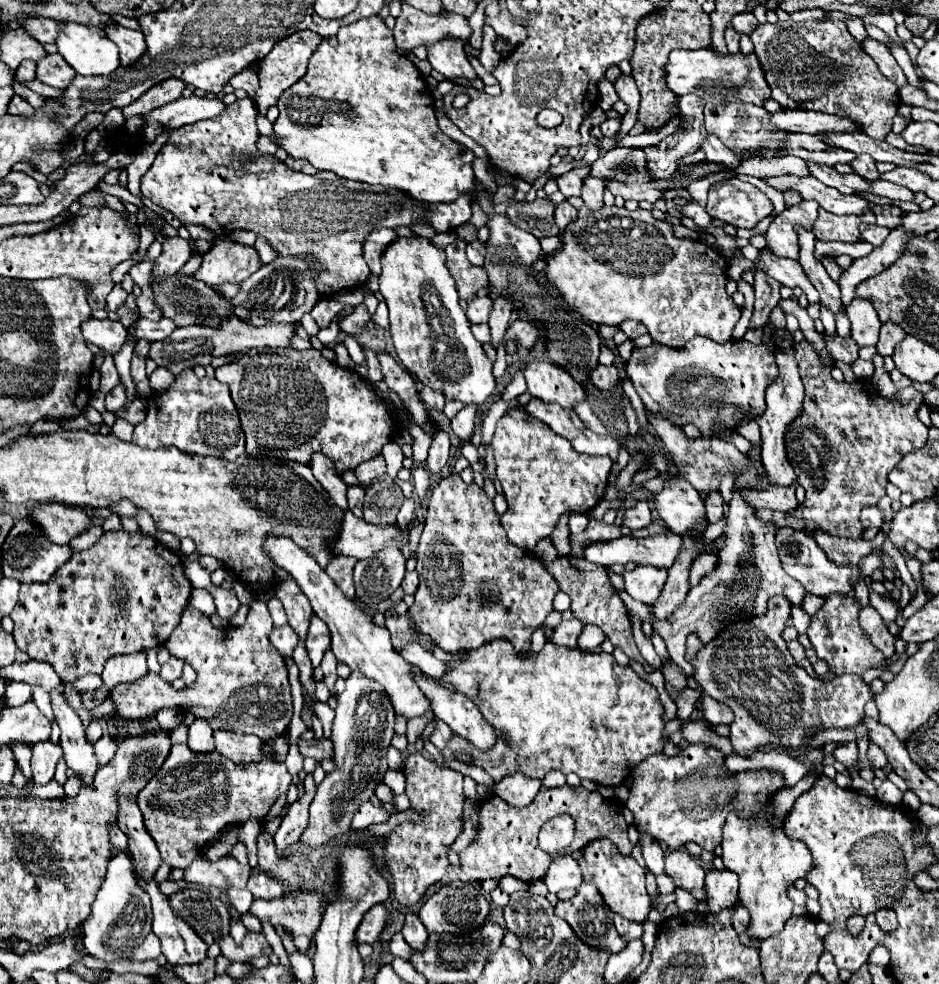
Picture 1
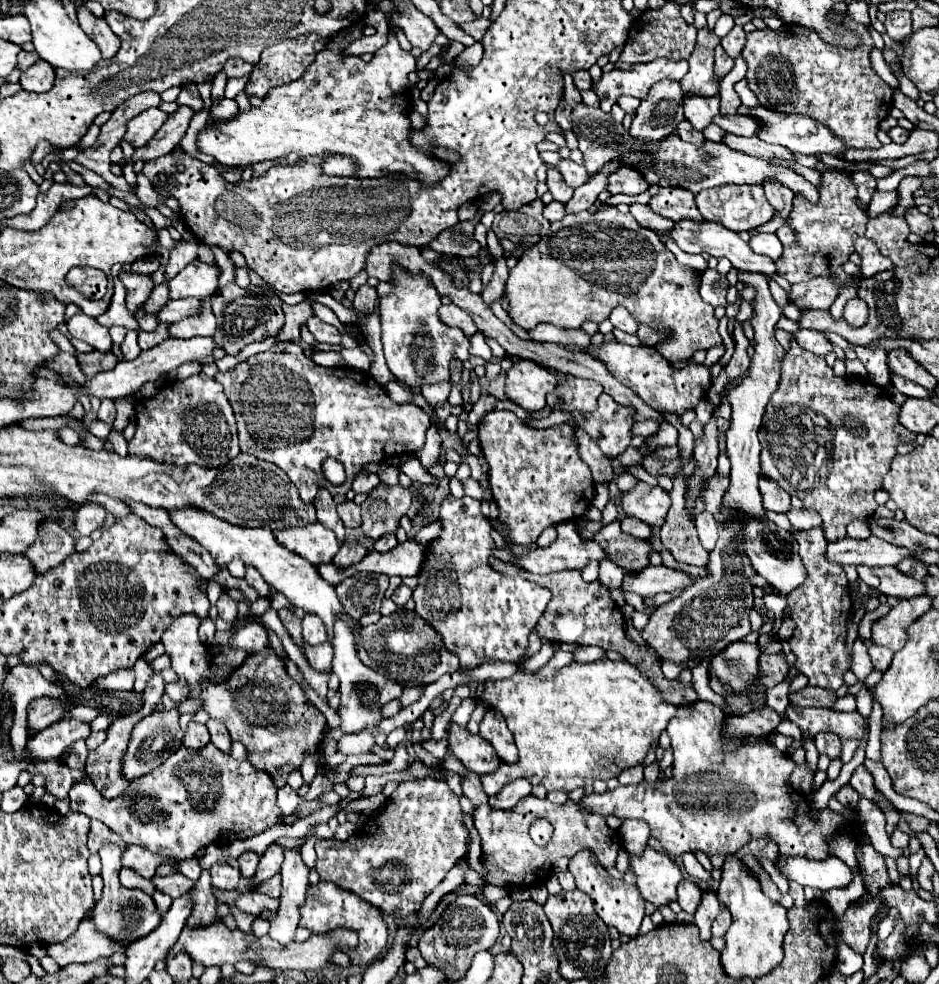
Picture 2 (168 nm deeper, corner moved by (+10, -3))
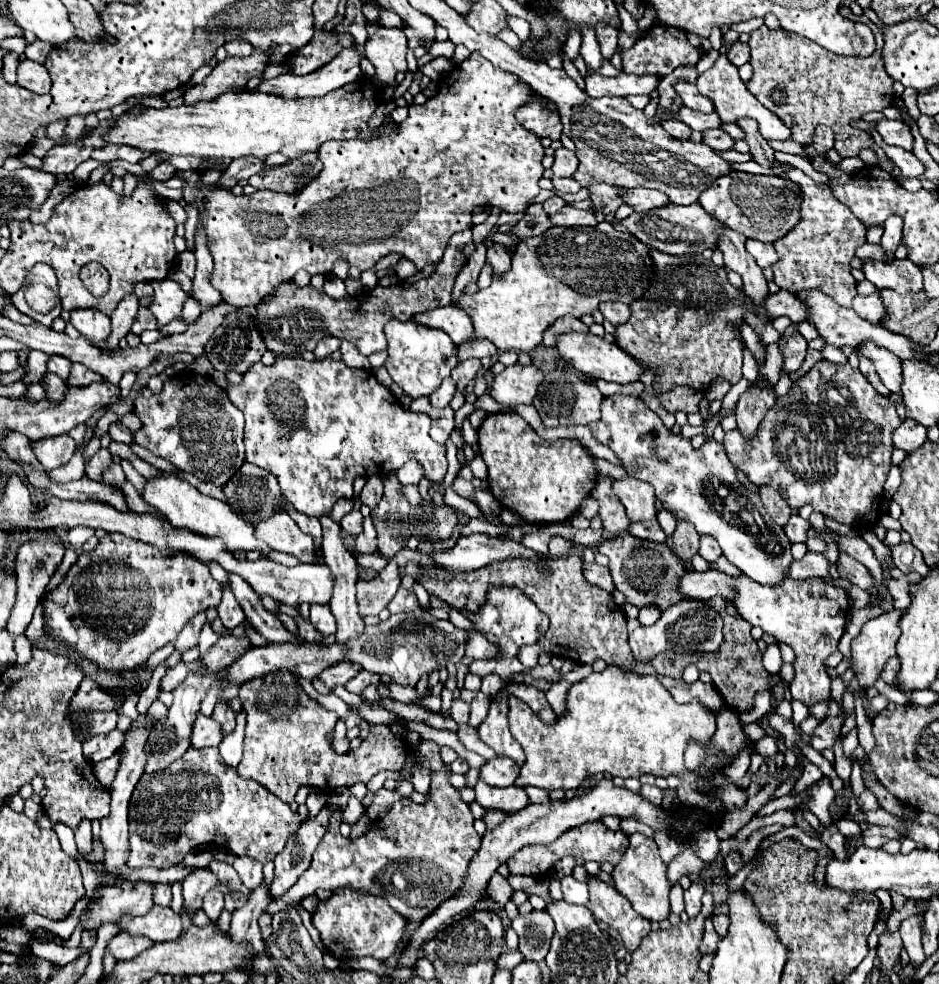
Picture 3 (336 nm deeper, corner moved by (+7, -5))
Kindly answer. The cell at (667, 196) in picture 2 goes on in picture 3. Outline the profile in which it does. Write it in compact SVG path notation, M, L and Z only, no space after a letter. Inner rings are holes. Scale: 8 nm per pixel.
M633 188L633 190L623 190L625 202L635 208L635 212L647 212L653 208L661 208L669 204L669 198L663 192L657 190L645 190L645 188Z

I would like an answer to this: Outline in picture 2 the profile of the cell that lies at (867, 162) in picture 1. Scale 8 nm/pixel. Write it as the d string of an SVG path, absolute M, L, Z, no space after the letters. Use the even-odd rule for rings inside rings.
M822 172L822 180L818 186L820 200L818 204L810 204L810 200L802 200L802 196L794 196L794 206L788 216L790 228L794 228L798 236L798 244L784 246L782 256L778 258L776 268L782 278L790 284L804 282L806 278L830 276L834 284L844 284L850 274L842 270L842 264L848 262L854 252L854 240L864 236L866 232L866 212L856 206L856 186L850 180L848 172Z

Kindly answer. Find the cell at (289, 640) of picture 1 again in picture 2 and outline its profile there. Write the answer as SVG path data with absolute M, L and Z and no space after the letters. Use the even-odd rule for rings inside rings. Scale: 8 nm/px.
M250 622L250 624L244 624L242 628L238 628L232 634L230 646L242 648L246 652L262 652L266 648L266 642L268 642L268 634L266 634L264 626Z

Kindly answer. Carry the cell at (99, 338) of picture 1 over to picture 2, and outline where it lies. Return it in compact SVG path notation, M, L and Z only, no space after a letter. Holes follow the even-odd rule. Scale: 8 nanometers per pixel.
M82 312L74 314L68 322L66 322L70 334L74 338L80 338L82 342L90 344L94 350L100 350L100 352L106 352L112 348L112 340L110 340L110 334L108 334L108 328L98 324L96 318L90 318Z

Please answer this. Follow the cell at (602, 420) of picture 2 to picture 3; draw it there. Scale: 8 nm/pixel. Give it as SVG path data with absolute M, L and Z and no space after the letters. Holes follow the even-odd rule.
M613 394L603 398L601 420L589 424L589 428L601 444L609 446L623 460L623 468L629 476L649 482L655 488L655 496L663 500L663 506L671 510L677 520L691 522L699 534L711 534L719 542L723 556L731 564L735 564L743 574L747 574L759 584L779 584L787 578L785 574L789 572L789 566L793 562L791 540L781 530L781 526L771 520L761 498L739 484L735 468L729 462L721 444L709 440L699 450L693 450L691 442L683 436L671 434L671 430L663 426L661 418L643 400L625 394Z

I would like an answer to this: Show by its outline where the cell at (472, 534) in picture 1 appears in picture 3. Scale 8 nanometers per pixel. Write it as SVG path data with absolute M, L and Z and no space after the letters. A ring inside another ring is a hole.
M489 586L487 590L487 596L485 596L485 602L477 608L477 612L471 612L467 608L461 608L459 610L465 618L471 620L473 628L479 630L481 634L493 634L497 636L497 650L499 654L491 660L473 660L469 664L469 672L483 678L487 674L499 674L503 680L509 680L513 674L527 674L535 678L543 678L552 683L558 682L561 679L560 673L551 664L540 665L537 664L532 669L525 669L523 664L519 662L517 654L519 654L519 648L525 646L525 644L535 644L547 630L549 626L549 618L537 608L537 604L527 596L523 594L519 588L515 586Z

